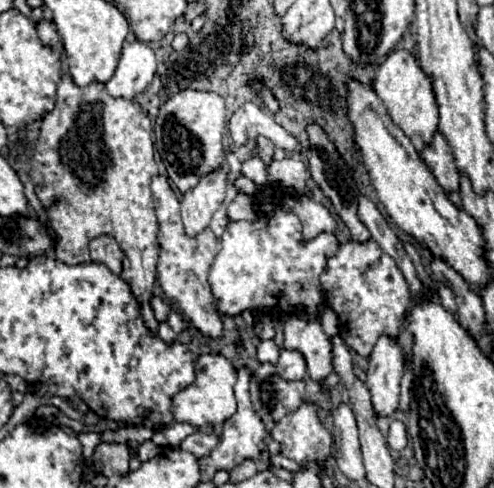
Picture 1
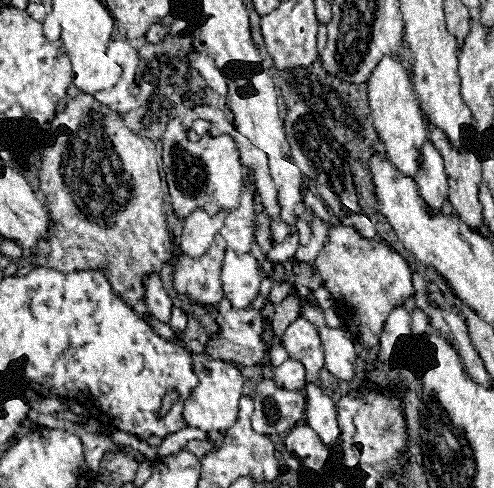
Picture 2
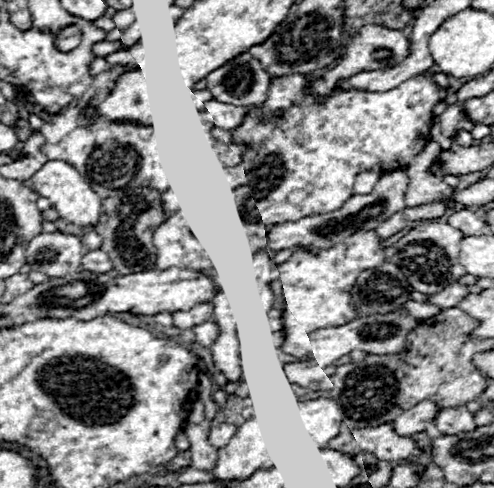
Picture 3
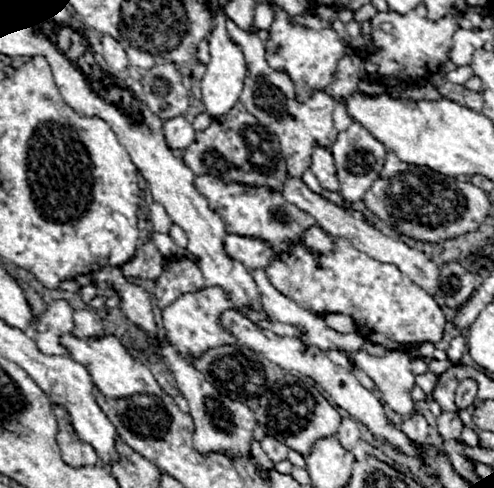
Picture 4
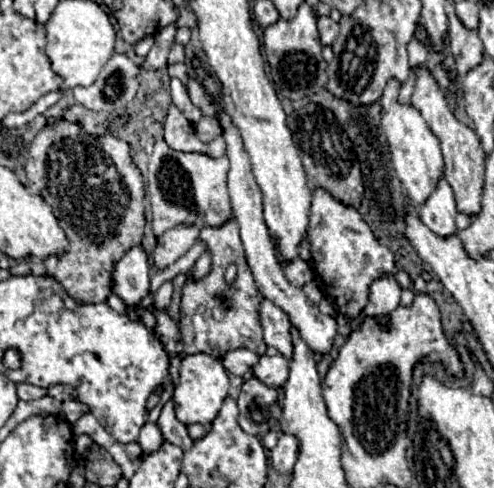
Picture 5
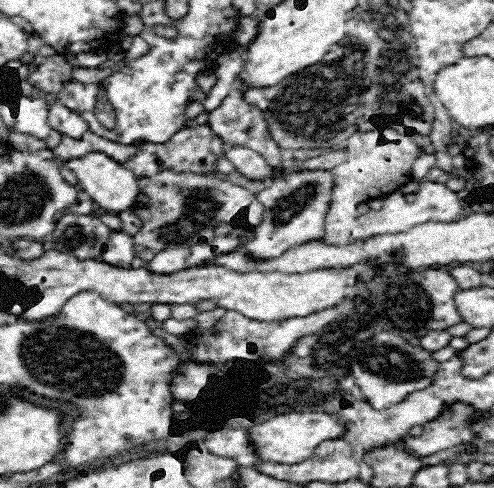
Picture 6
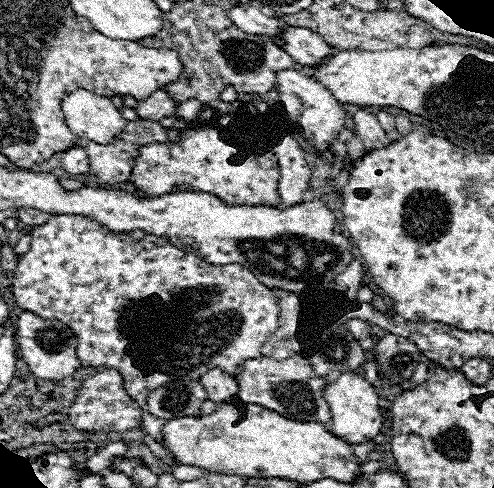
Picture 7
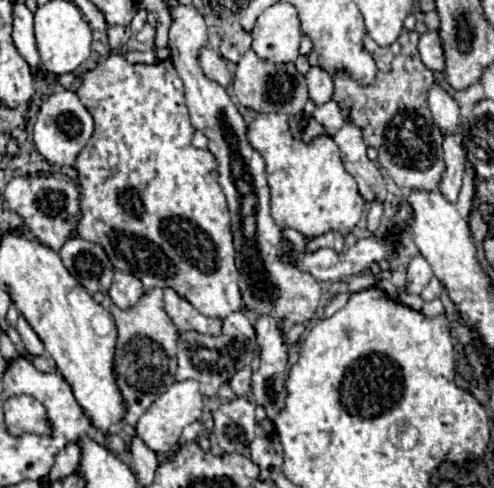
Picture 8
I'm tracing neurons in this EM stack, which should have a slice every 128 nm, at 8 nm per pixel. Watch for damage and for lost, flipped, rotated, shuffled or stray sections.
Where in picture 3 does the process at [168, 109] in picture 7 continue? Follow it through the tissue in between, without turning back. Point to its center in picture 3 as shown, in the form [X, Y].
[447, 298]

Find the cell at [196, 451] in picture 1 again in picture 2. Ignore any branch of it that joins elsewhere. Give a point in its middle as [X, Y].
[199, 449]

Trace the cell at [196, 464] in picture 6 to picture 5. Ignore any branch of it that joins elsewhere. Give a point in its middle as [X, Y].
[483, 236]

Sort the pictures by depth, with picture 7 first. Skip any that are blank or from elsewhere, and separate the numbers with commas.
7, 8, 3, 4, 6, 5, 2, 1

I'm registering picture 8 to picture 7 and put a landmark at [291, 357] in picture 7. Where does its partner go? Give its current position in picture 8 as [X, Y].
[174, 341]

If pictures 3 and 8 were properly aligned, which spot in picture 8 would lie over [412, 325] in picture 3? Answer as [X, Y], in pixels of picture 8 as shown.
[348, 100]

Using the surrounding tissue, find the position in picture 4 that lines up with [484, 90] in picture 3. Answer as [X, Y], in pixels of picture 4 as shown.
[476, 378]

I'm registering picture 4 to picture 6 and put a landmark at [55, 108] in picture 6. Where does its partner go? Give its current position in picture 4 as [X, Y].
[246, 1]

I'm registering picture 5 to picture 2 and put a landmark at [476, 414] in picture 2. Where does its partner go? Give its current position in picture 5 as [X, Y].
[467, 407]

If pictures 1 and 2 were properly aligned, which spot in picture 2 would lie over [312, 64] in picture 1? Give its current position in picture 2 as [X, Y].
[303, 57]

